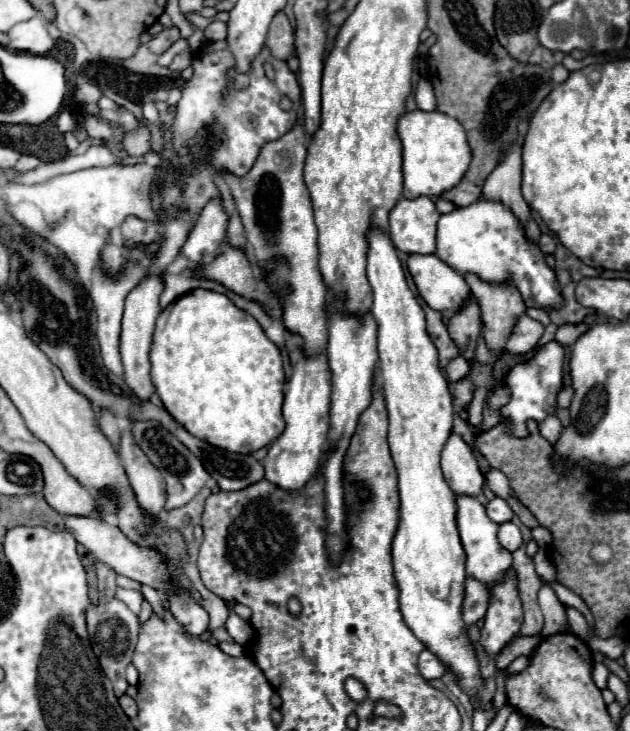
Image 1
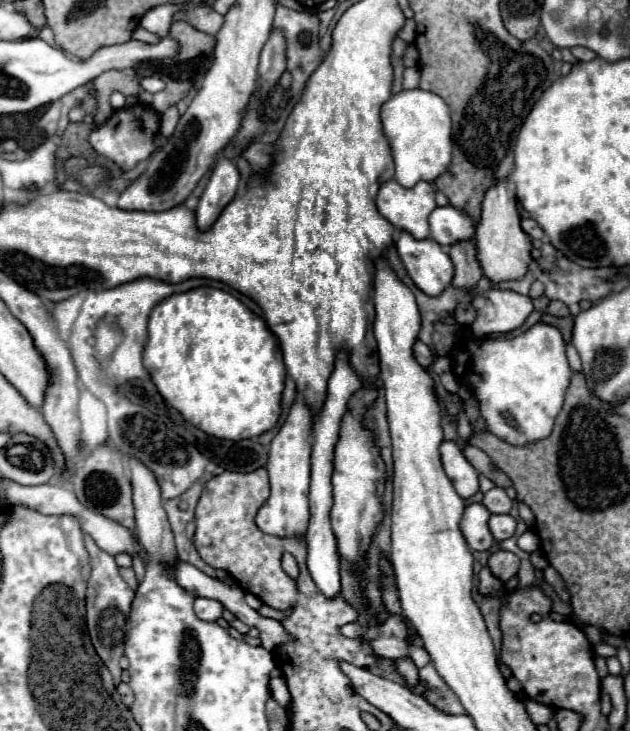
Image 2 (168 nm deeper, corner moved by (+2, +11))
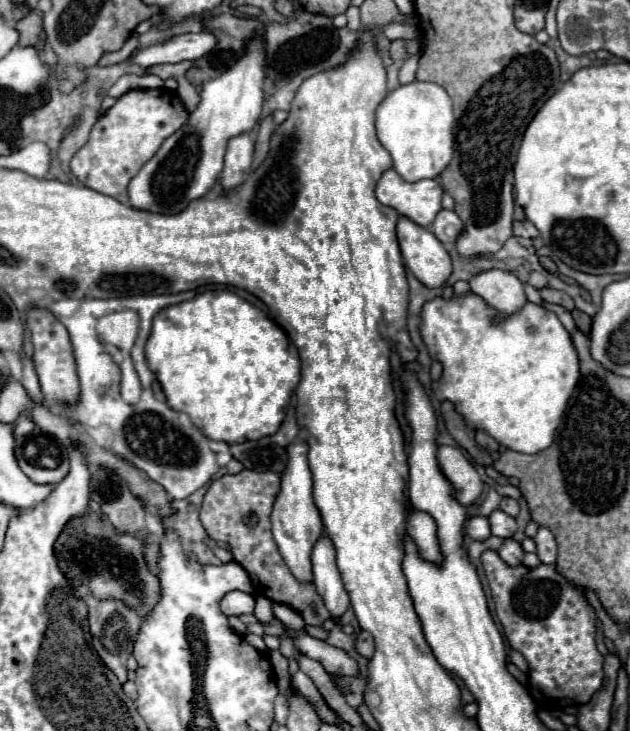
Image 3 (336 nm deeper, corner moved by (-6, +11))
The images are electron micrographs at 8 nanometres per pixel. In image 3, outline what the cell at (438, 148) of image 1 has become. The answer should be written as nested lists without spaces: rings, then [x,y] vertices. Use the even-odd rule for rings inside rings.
[[[432,82],[402,84],[380,102],[376,108],[376,136],[392,156],[392,168],[404,180],[436,178],[452,160],[454,154],[454,112],[452,98],[446,90]]]

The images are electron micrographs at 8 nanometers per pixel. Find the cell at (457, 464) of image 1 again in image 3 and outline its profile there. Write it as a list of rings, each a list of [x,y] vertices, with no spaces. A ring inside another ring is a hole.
[[[438,446],[438,466],[454,488],[454,496],[462,506],[470,506],[482,494],[482,480],[458,446]]]

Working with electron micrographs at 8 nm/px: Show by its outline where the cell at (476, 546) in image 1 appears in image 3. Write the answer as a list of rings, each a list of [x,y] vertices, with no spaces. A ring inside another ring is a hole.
[[[474,516],[466,522],[466,536],[472,540],[486,540],[490,536],[490,524],[484,516]]]

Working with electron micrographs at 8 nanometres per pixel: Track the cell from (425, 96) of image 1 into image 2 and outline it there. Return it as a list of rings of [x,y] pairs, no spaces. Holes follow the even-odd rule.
[[[406,68],[404,70],[404,88],[410,90],[410,88],[418,88],[420,84],[420,72],[418,68]]]

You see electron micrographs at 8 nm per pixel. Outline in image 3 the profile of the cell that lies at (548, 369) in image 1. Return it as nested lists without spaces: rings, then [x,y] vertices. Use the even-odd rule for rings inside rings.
[[[478,294],[452,296],[450,300],[432,298],[420,312],[420,334],[432,360],[442,364],[442,378],[432,382],[432,392],[438,400],[450,400],[464,422],[474,430],[484,430],[500,446],[536,454],[546,450],[566,410],[566,402],[578,382],[578,354],[570,334],[558,316],[538,304],[526,302],[516,314],[496,322],[496,308],[490,308]]]

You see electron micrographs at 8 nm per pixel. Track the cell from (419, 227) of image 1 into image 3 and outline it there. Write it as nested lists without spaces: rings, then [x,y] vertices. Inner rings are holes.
[[[392,168],[376,182],[376,198],[420,226],[428,226],[442,210],[442,188],[436,180],[406,182]]]

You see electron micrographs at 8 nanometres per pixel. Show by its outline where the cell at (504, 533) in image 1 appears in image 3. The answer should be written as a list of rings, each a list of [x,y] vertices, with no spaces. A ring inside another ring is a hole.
[[[494,510],[488,516],[488,522],[490,522],[490,528],[492,528],[494,536],[510,538],[516,532],[516,520],[512,516],[508,516],[506,512],[502,512],[502,510]]]

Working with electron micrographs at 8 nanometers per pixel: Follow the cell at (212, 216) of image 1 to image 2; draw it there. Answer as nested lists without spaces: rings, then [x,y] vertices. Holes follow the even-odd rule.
[[[228,158],[218,160],[194,212],[200,232],[206,232],[214,224],[214,220],[218,220],[218,216],[222,214],[222,208],[226,208],[226,204],[234,200],[238,182],[240,174],[236,166]]]

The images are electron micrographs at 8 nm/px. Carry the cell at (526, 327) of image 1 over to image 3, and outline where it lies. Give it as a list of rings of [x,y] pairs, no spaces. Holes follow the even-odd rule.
[[[484,270],[470,278],[470,288],[474,294],[482,296],[490,306],[498,310],[500,316],[510,316],[526,304],[526,294],[522,282],[506,270]]]

